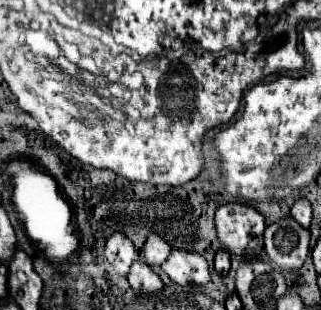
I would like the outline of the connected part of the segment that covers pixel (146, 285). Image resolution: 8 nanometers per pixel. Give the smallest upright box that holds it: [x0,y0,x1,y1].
[127,260,163,294]

